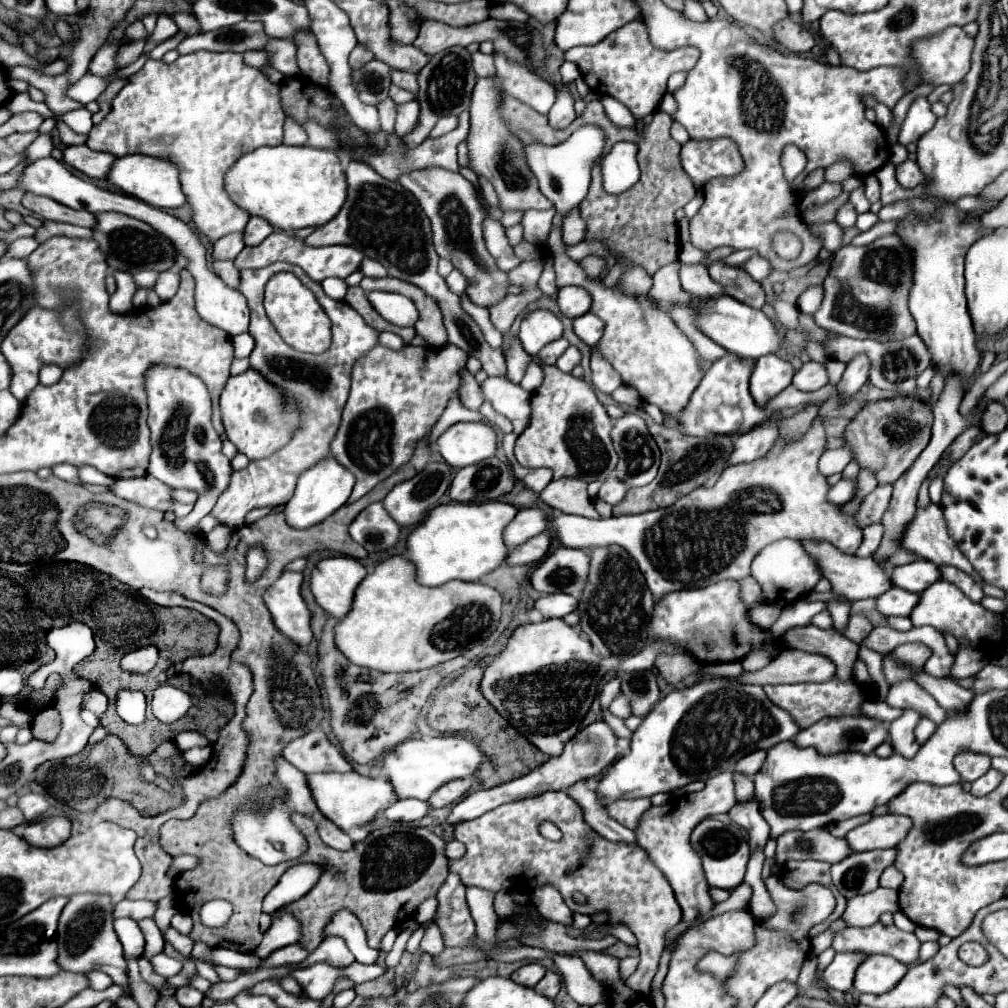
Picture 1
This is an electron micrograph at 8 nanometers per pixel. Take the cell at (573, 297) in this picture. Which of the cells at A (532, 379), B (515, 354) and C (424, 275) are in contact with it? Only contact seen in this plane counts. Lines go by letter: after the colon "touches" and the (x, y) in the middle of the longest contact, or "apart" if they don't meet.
A: apart
B: apart
C: apart

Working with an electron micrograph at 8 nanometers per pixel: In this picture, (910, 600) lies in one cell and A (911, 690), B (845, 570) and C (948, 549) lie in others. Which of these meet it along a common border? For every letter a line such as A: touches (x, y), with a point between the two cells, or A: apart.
A: apart
B: touches (884, 591)
C: apart

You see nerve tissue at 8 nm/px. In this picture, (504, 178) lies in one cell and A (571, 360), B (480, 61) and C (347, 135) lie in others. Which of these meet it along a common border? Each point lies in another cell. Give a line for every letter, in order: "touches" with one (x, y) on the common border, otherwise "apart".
A: apart
B: touches (486, 76)
C: touches (469, 125)

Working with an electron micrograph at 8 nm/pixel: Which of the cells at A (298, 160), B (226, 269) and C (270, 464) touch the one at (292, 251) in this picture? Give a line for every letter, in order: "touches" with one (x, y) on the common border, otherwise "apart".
A: touches (283, 230)
B: touches (235, 266)
C: touches (286, 262)

